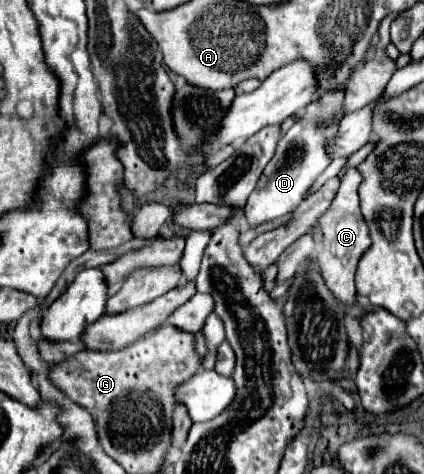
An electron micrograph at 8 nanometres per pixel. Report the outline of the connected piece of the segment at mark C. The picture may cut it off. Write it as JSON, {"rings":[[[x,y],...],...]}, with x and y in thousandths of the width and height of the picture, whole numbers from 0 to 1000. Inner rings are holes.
{"rings":[[[821,357],[811,369],[802,399],[769,449],[750,462],[750,479],[764,492],[759,525],[745,538],[745,559],[759,576],[759,589],[769,593],[769,605],[783,614],[788,627],[797,627],[807,639],[830,643],[840,639],[840,605],[835,605],[835,576],[840,576],[840,555],[854,542],[854,534],[873,521],[873,500],[868,500],[868,479],[854,466],[854,449],[844,437],[844,390],[854,373],[840,357]]]}

